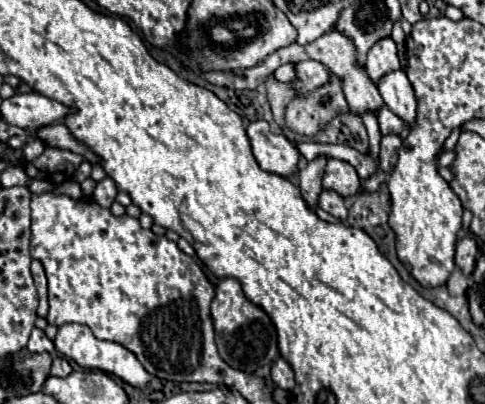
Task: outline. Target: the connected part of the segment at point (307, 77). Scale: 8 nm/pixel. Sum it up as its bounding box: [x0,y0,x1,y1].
[296,61,328,91]

